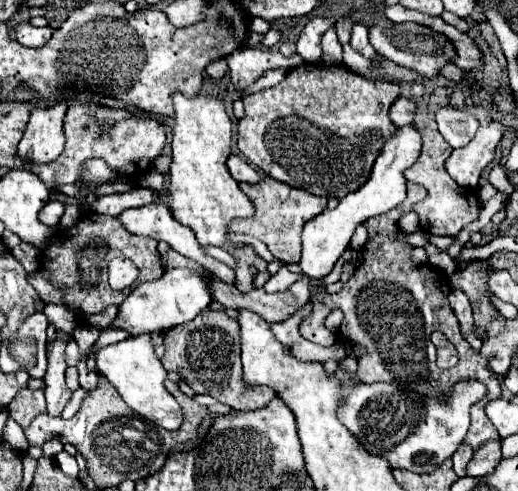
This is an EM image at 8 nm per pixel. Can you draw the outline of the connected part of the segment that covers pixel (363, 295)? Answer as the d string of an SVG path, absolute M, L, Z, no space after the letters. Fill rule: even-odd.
M407 181L405 202L401 202L399 206L381 216L369 218L369 222L363 222L365 228L369 230L369 240L365 244L365 260L361 262L361 266L357 266L349 282L343 284L341 292L331 294L331 302L345 314L343 324L339 328L341 338L347 344L365 348L365 352L359 358L359 370L357 370L357 378L361 382L365 384L385 382L401 386L401 390L409 388L417 394L431 398L439 398L441 394L451 392L457 382L481 380L481 384L487 386L487 396L483 398L483 402L477 402L471 408L471 428L467 432L467 444L473 450L477 450L485 442L501 440L485 414L487 402L501 398L501 382L489 370L487 360L481 354L477 354L463 338L457 316L447 300L449 298L447 276L429 266L415 266L409 256L411 246L405 242L405 234L397 228L397 220L412 210L413 204L425 194L427 192L424 187ZM381 258L387 258L389 262L387 268L375 264ZM391 298L393 302L389 304ZM435 330L441 330L449 338L449 342L457 348L459 364L455 368L449 370L437 368L431 342L431 332Z

